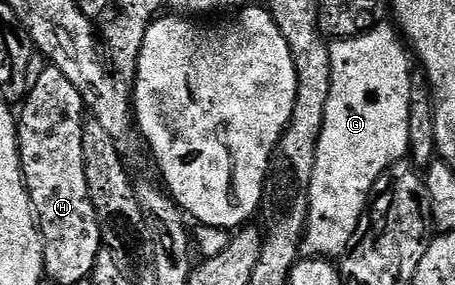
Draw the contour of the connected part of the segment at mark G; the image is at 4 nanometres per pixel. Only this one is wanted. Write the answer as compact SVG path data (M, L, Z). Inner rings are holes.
M379 24L366 34L330 46L332 80L310 181L310 213L304 231L307 255L341 255L359 233L376 180L389 166L407 157L409 57L407 43L390 24Z

